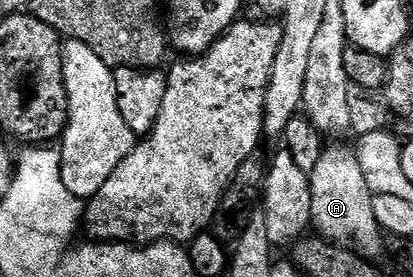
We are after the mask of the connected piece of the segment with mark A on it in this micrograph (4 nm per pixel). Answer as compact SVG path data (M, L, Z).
M324 148L321 159L310 166L309 176L312 191L312 215L310 228L322 240L346 247L367 259L384 256L385 234L373 215L373 194L365 175L361 175L361 163L354 152Z

